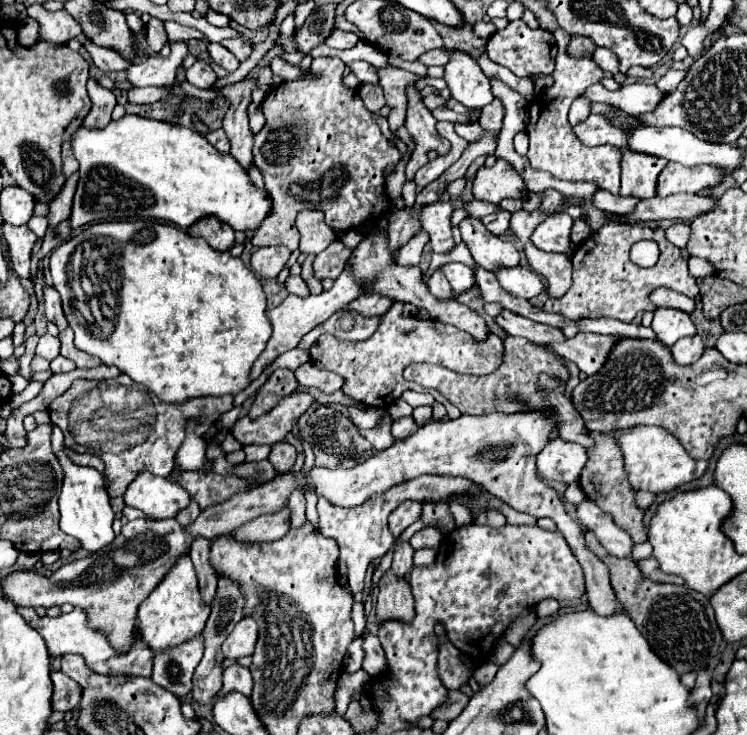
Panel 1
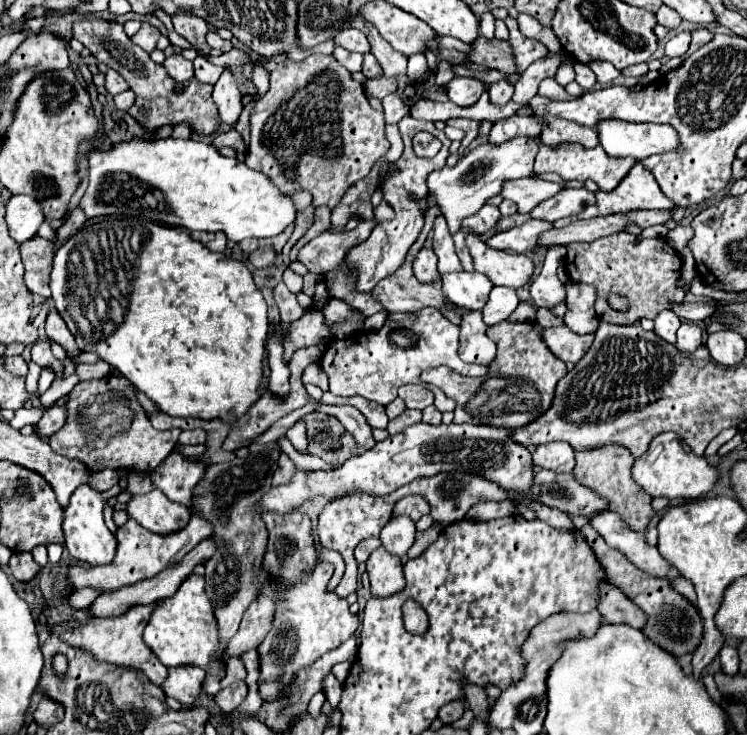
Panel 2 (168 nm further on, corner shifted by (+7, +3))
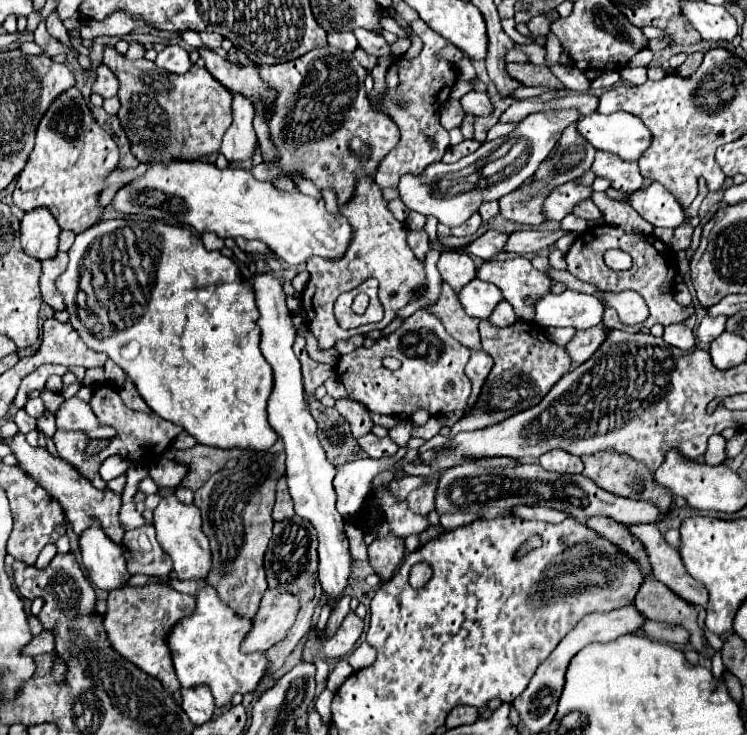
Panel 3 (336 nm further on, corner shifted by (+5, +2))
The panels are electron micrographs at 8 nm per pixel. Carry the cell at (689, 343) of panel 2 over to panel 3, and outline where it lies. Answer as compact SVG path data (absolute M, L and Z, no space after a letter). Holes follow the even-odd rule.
M705 316L697 328L697 338L701 342L713 342L719 334L725 332L727 316Z

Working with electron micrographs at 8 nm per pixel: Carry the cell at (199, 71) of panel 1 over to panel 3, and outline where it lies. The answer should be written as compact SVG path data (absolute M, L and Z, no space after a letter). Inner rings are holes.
M165 46L155 58L155 66L173 74L185 74L191 68L189 52L181 46Z

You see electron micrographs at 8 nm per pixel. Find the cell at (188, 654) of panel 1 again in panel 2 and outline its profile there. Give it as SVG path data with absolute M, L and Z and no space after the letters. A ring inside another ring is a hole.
M179 665L177 669L167 667L167 671L169 675L161 683L161 689L165 691L167 697L173 697L183 707L189 707L201 691L205 671L197 669L197 665Z

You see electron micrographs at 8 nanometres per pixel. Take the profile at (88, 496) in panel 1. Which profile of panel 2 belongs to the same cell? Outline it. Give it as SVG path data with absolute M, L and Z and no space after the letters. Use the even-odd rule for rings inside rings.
M79 485L73 491L73 497L69 505L65 507L65 521L63 521L63 533L65 533L65 547L69 549L73 559L87 561L89 565L105 565L115 555L115 535L107 529L103 523L103 507L111 493L101 493L89 485Z

